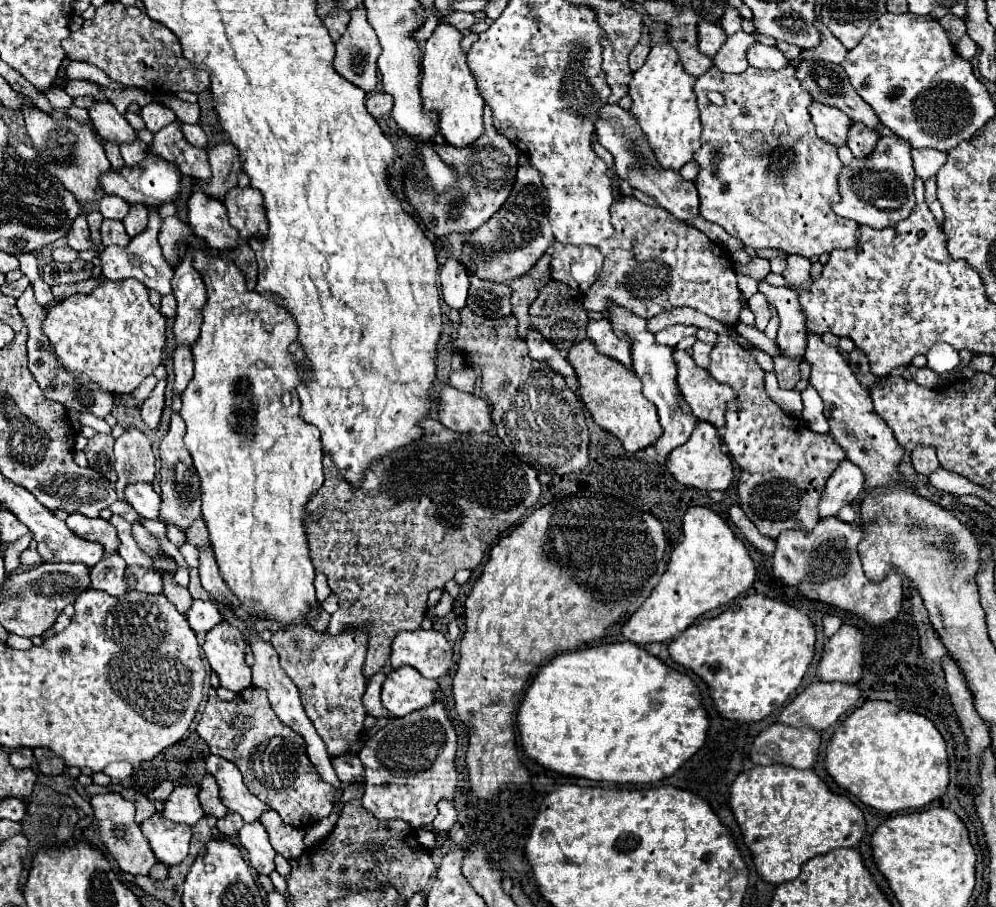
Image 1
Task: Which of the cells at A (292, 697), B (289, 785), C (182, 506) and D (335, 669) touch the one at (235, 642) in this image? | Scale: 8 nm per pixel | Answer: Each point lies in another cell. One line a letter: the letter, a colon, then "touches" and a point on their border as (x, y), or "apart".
A: touches (250, 677)
B: touches (243, 689)
C: apart
D: apart

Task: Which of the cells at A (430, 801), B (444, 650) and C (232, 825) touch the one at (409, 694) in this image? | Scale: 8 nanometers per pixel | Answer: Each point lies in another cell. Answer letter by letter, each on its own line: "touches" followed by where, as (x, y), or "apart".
A: touches (414, 710)
B: touches (416, 671)
C: apart

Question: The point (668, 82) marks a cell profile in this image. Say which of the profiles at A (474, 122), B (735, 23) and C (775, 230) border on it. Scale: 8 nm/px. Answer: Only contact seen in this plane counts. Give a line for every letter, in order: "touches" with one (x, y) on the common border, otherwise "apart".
A: apart
B: apart
C: touches (700, 118)

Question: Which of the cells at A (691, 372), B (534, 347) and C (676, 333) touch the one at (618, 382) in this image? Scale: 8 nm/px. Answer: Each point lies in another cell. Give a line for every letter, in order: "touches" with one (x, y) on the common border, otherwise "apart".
A: apart
B: touches (575, 374)
C: apart

